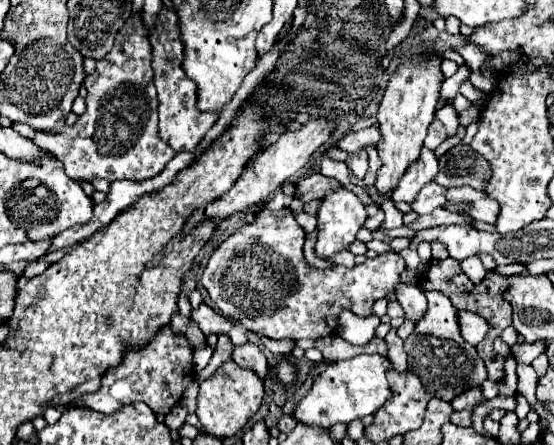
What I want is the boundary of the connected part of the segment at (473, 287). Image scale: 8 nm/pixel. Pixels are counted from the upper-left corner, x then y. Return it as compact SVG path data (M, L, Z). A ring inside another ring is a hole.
M446 258L446 260L440 260L440 262L438 260L430 260L428 262L428 268L424 270L424 274L420 278L420 288L424 292L428 292L428 290L444 292L458 310L478 312L482 318L486 318L490 322L492 330L496 330L500 334L500 330L504 330L506 326L512 324L512 304L508 300L504 300L504 292L508 290L508 284L510 284L508 280L510 280L510 276L496 274L496 270L488 270L484 280L480 284L474 284L464 274L464 270L460 268L458 260Z

